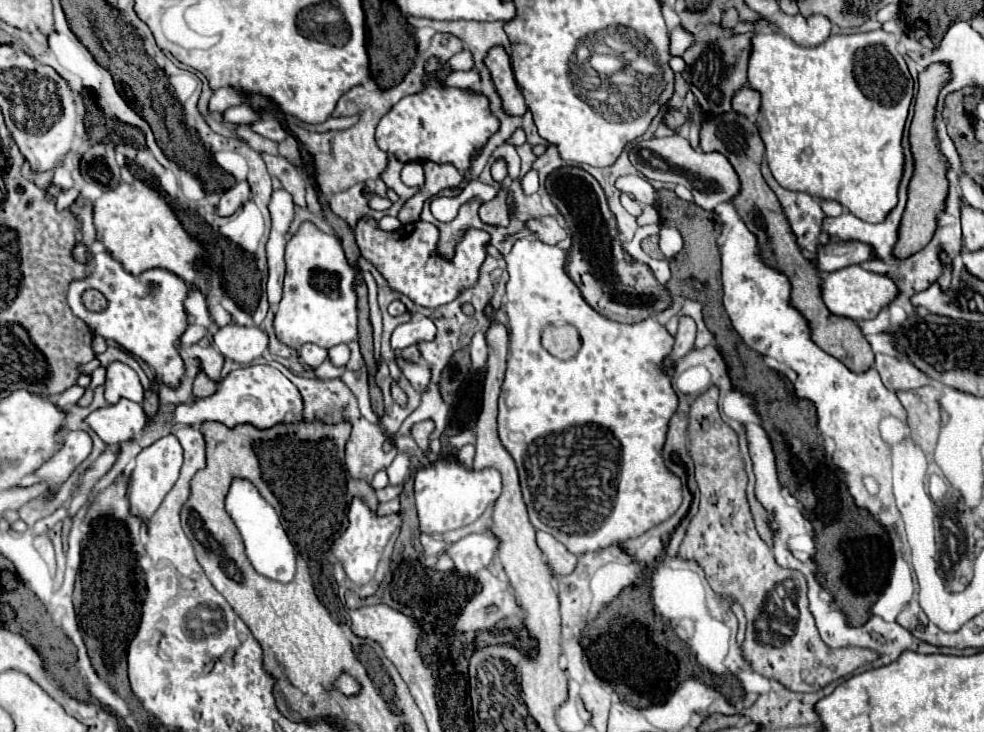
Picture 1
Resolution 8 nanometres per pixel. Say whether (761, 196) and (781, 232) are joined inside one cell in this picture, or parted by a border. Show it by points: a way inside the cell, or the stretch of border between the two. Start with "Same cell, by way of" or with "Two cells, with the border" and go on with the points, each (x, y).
Same cell, by way of (773, 221)

